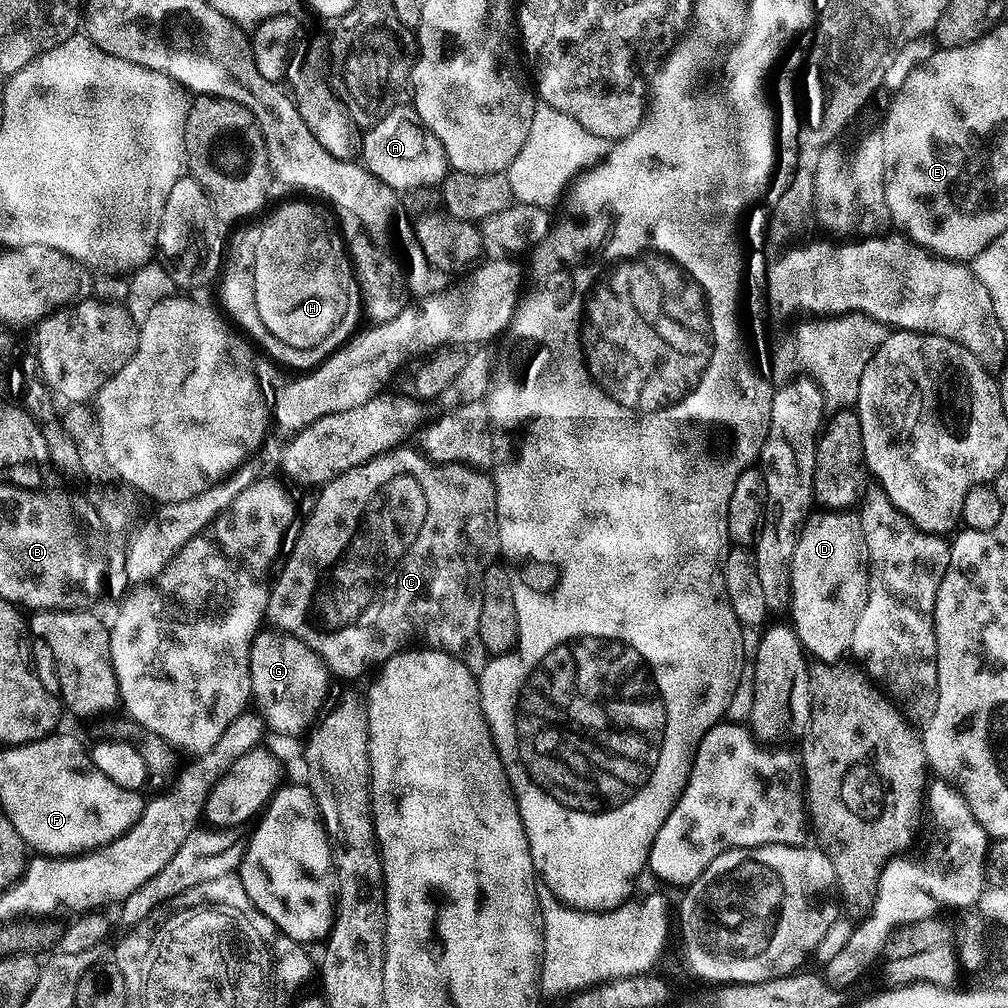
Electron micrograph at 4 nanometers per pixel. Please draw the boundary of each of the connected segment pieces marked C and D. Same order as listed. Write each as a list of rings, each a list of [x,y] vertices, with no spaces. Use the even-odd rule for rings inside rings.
[[[401,446],[393,448],[390,452],[383,452],[381,456],[354,466],[341,476],[335,476],[329,484],[319,489],[320,497],[317,498],[312,513],[305,518],[304,525],[296,536],[292,557],[285,562],[280,577],[277,578],[276,584],[274,580],[268,594],[267,619],[273,620],[276,623],[273,625],[279,631],[298,638],[310,650],[316,652],[333,677],[360,676],[368,671],[371,673],[397,652],[411,649],[413,646],[427,646],[435,648],[438,652],[449,652],[474,674],[479,674],[490,659],[478,634],[478,618],[483,574],[491,564],[497,563],[500,556],[496,488],[492,485],[491,475],[479,468],[469,468],[466,464],[437,464],[435,460],[424,455],[423,451],[416,449],[415,452],[408,447]]]
[[[816,510],[805,520],[794,546],[792,565],[788,568],[790,585],[790,626],[795,630],[805,653],[813,661],[835,664],[852,646],[854,625],[862,615],[868,597],[868,565],[864,551],[864,535],[859,515],[852,510]]]

